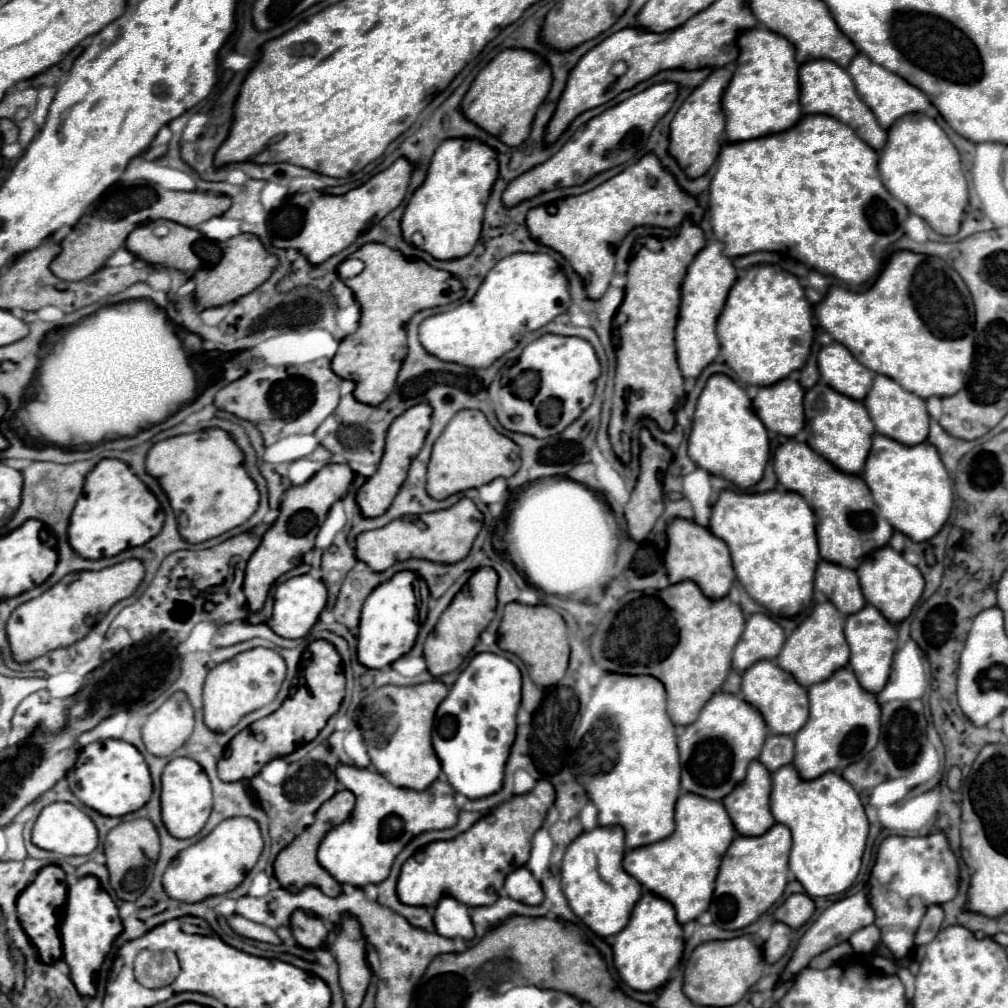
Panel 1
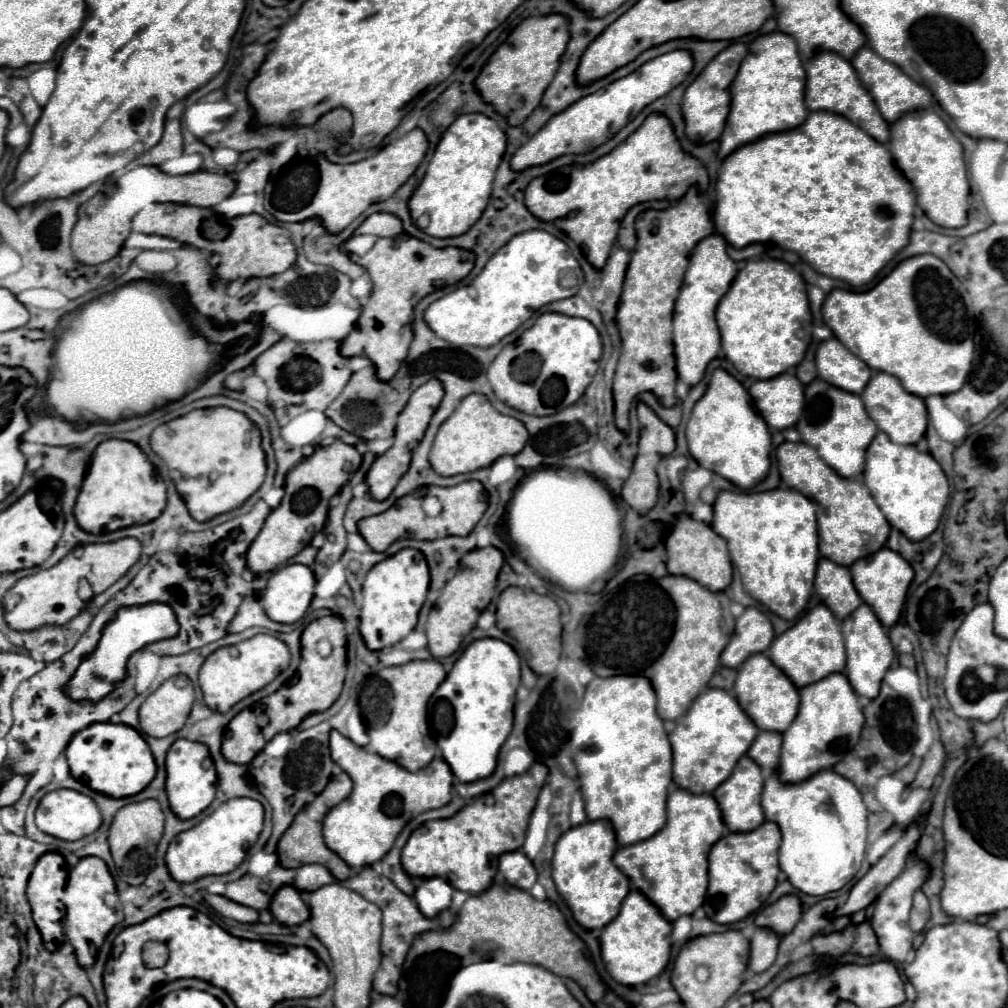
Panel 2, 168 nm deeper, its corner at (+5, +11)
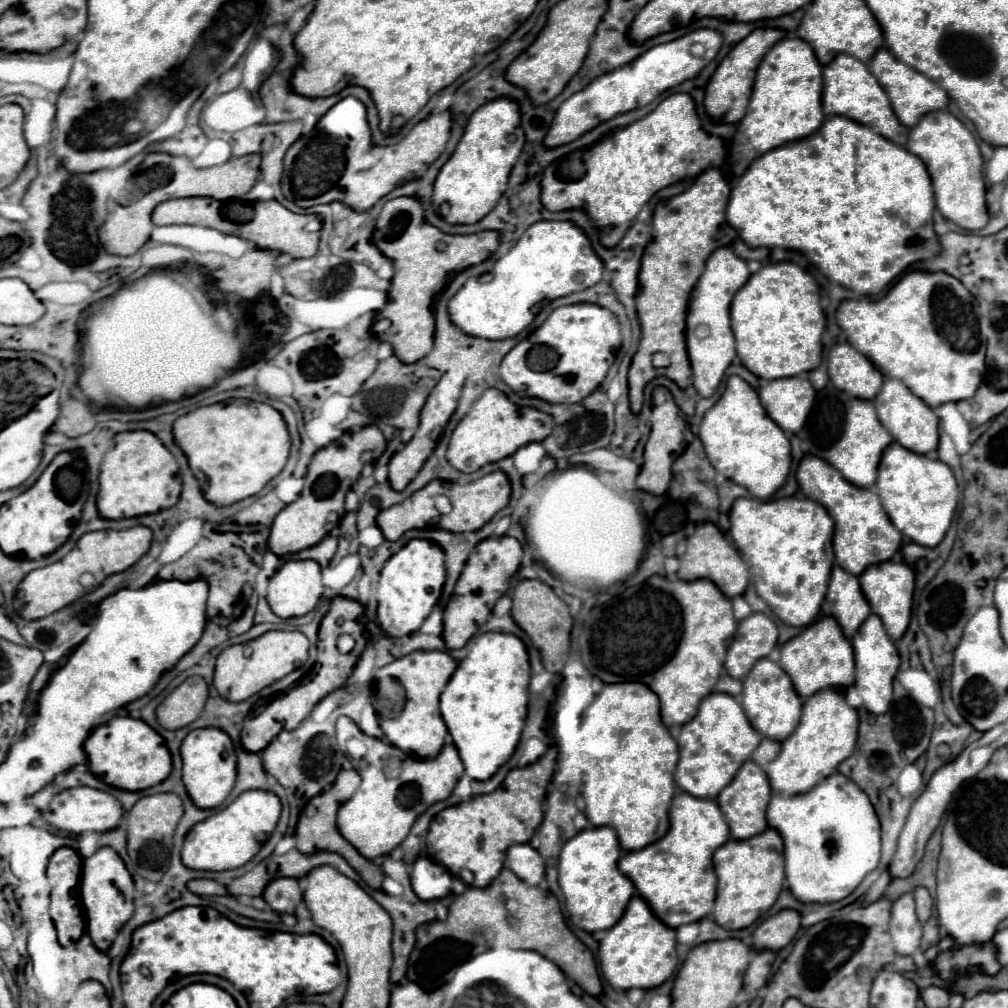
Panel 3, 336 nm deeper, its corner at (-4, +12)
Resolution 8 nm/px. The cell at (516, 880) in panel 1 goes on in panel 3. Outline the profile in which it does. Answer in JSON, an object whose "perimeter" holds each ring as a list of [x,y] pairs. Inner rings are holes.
{"perimeter":[[[513,845],[507,851],[507,867],[525,883],[539,885],[545,875],[543,857],[531,845]]]}

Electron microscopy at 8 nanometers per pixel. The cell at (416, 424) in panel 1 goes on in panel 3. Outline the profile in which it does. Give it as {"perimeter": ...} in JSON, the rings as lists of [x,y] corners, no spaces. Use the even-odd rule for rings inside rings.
{"perimeter":[[[447,371],[439,383],[435,385],[435,389],[431,391],[431,395],[427,397],[427,403],[423,405],[421,409],[421,415],[419,415],[419,425],[417,425],[417,431],[413,435],[413,439],[401,449],[397,451],[391,461],[389,461],[389,485],[391,489],[395,491],[403,491],[409,481],[419,473],[419,469],[423,467],[425,459],[431,455],[431,451],[435,449],[437,445],[437,439],[441,437],[451,413],[455,411],[457,407],[457,399],[459,399],[459,393],[461,393],[461,387],[463,387],[463,381],[465,381],[465,373],[459,373],[459,371]]]}

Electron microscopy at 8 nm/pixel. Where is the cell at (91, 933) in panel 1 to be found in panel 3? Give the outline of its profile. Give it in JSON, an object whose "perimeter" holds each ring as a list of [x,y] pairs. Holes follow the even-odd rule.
{"perimeter":[[[103,847],[89,859],[85,859],[81,875],[81,901],[85,907],[87,933],[93,945],[105,953],[115,941],[117,931],[133,915],[133,879],[125,869],[125,863],[117,855],[117,851],[113,851],[111,847]]]}

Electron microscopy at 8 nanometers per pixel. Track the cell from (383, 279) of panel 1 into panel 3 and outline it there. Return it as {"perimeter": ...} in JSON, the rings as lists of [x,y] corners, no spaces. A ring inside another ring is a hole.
{"perimeter":[[[415,197],[387,201],[381,215],[377,217],[376,227],[377,231],[381,231],[377,249],[393,261],[395,271],[391,289],[387,293],[387,305],[379,315],[397,325],[397,333],[393,335],[393,349],[401,363],[417,363],[431,351],[435,331],[431,303],[435,295],[453,279],[453,275],[485,261],[497,249],[497,241],[475,241],[475,235],[441,233],[437,227],[425,221],[421,203]]]}

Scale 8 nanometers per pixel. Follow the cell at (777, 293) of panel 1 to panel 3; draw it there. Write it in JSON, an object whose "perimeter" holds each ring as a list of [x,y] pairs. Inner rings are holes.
{"perimeter":[[[784,261],[779,263],[767,263],[764,264],[757,273],[753,273],[749,277],[749,281],[745,283],[745,287],[741,287],[741,291],[737,291],[737,295],[733,297],[731,301],[731,327],[733,327],[733,335],[737,331],[737,357],[741,359],[741,363],[757,377],[761,379],[781,379],[781,377],[793,377],[793,375],[799,375],[803,371],[811,371],[815,369],[819,363],[821,363],[821,333],[825,329],[825,315],[823,315],[823,309],[819,305],[819,285],[817,281],[813,279],[813,275],[806,269],[802,268],[796,263],[791,261]]]}

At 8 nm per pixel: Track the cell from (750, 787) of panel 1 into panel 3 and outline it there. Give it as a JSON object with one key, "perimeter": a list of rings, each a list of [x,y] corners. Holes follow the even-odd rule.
{"perimeter":[[[751,759],[741,765],[741,771],[735,775],[735,779],[721,791],[721,795],[715,799],[717,805],[721,807],[725,821],[729,823],[731,837],[733,839],[749,839],[753,835],[759,835],[761,831],[767,829],[767,819],[765,819],[765,807],[771,797],[771,785],[767,773],[753,763]]]}

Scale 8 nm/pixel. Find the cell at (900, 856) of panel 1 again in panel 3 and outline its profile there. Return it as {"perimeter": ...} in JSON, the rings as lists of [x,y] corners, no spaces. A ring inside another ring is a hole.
{"perimeter":[[[905,893],[893,901],[889,933],[893,937],[897,955],[913,955],[919,947],[921,923],[915,915],[915,899],[911,893]]]}

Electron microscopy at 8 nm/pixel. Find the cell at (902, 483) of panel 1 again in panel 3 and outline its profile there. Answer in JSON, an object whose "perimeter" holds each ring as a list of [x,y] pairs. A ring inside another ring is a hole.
{"perimeter":[[[895,441],[883,451],[873,487],[861,489],[875,491],[889,519],[893,519],[893,525],[905,537],[913,539],[913,543],[921,543],[925,547],[937,547],[941,543],[951,525],[959,497],[957,479],[943,461],[913,453]]]}

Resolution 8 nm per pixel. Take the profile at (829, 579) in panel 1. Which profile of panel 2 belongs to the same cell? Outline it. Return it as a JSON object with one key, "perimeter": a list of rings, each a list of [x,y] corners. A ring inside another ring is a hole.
{"perimeter":[[[820,558],[818,562],[814,590],[836,616],[836,620],[844,620],[844,616],[850,616],[862,604],[852,584],[850,570],[846,566],[834,564],[828,558]]]}

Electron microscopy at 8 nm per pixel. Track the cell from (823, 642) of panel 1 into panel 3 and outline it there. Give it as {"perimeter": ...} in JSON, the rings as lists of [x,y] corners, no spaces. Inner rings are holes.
{"perimeter":[[[835,617],[817,619],[803,633],[799,633],[797,637],[793,637],[785,645],[781,645],[779,665],[791,677],[795,691],[803,699],[825,689],[827,685],[835,685],[835,687],[845,689],[853,683],[853,675],[855,675],[853,647],[851,647],[849,639],[845,637],[845,633]]]}

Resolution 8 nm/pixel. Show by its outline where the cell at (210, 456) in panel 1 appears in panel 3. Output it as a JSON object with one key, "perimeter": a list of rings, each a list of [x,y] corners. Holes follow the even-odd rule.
{"perimeter":[[[231,399],[209,407],[199,407],[173,423],[173,437],[185,453],[195,479],[203,487],[203,495],[217,507],[233,505],[241,499],[257,495],[273,477],[281,473],[289,457],[289,433],[283,417],[267,403],[253,403],[245,399]]]}

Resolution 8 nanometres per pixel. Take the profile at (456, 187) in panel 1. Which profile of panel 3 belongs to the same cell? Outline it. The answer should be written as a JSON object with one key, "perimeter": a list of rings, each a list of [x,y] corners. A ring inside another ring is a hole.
{"perimeter":[[[495,99],[485,107],[479,107],[465,127],[453,155],[441,167],[435,187],[433,205],[437,207],[449,225],[471,225],[481,221],[499,201],[507,187],[507,177],[525,145],[525,133],[521,129],[519,107],[511,99]]]}

